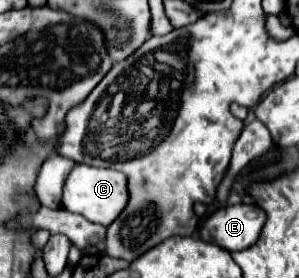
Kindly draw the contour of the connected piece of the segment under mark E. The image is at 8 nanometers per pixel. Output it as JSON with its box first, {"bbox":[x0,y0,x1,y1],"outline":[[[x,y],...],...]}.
{"bbox":[199,205,265,251],"outline":[[[225,205],[199,223],[199,237],[227,251],[253,245],[265,223],[265,213],[255,205]]]}

